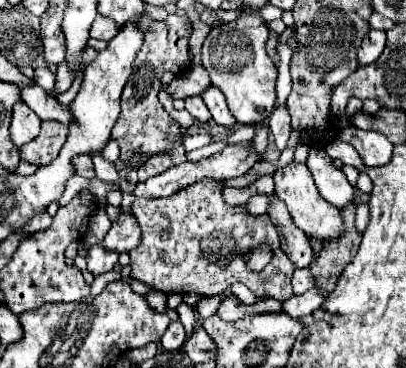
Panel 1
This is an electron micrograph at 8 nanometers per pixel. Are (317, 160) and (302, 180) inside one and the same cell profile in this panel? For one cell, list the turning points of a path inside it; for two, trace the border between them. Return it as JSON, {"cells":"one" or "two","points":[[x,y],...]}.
{"cells":"two","points":[[307,164],[321,198],[342,212]]}

